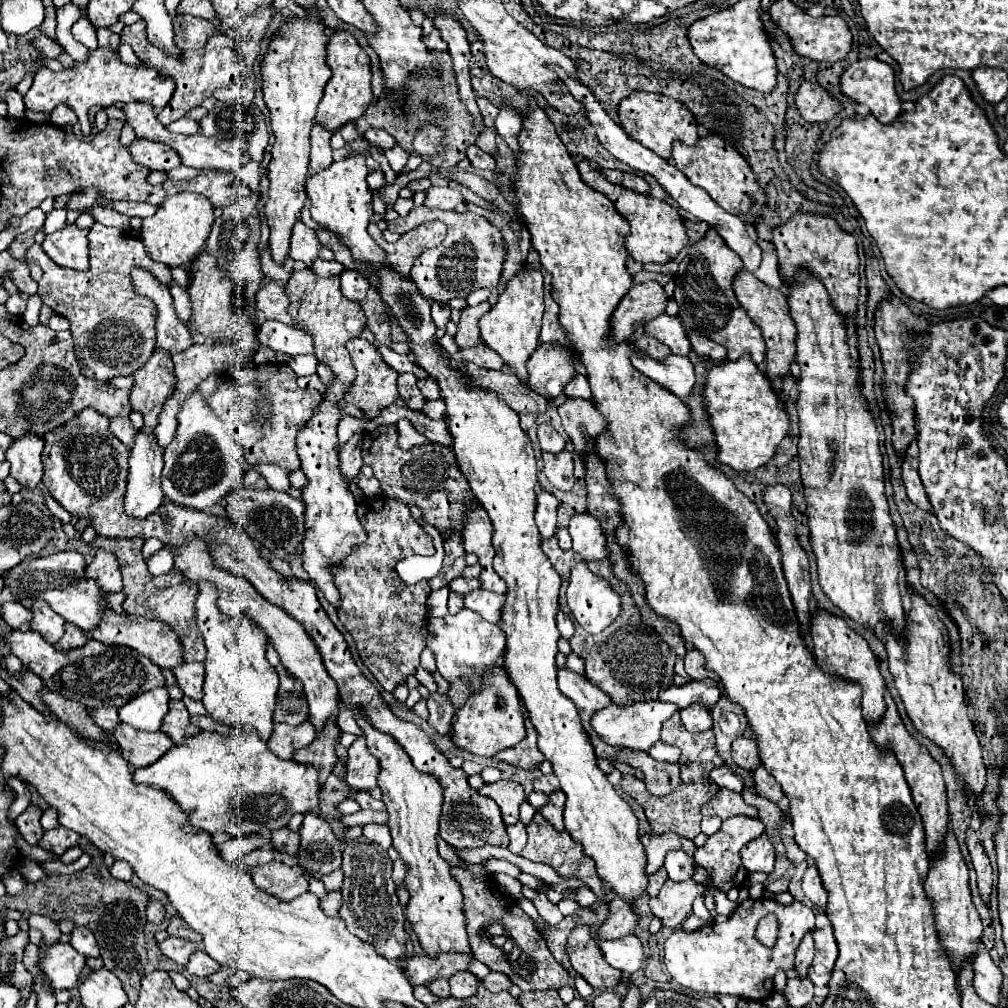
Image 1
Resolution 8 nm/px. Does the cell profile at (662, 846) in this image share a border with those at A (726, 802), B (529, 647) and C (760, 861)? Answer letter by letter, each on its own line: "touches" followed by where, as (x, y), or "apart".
A: apart
B: touches (644, 854)
C: apart

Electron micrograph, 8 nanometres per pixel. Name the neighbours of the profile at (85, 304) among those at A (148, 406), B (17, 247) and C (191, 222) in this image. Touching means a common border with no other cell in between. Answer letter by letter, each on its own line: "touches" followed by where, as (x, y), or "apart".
A: touches (144, 363)
B: touches (28, 248)
C: touches (150, 257)

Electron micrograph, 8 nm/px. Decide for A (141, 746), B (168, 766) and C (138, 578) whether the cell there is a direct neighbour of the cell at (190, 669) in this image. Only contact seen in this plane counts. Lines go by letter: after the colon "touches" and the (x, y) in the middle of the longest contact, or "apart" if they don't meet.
A: apart
B: apart
C: touches (194, 661)

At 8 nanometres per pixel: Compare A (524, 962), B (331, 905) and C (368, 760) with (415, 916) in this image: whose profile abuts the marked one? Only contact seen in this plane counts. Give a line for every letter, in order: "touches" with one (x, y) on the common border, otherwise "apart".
A: touches (462, 908)
B: apart
C: touches (375, 757)

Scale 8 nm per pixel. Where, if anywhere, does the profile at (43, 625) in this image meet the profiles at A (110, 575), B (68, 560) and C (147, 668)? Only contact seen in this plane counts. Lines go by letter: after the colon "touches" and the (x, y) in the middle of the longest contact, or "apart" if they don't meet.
A: apart
B: touches (51, 608)
C: touches (42, 636)

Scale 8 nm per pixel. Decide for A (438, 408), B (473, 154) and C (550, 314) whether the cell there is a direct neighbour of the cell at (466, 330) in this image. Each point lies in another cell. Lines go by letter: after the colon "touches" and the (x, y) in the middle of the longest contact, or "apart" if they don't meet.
A: apart
B: apart
C: apart

